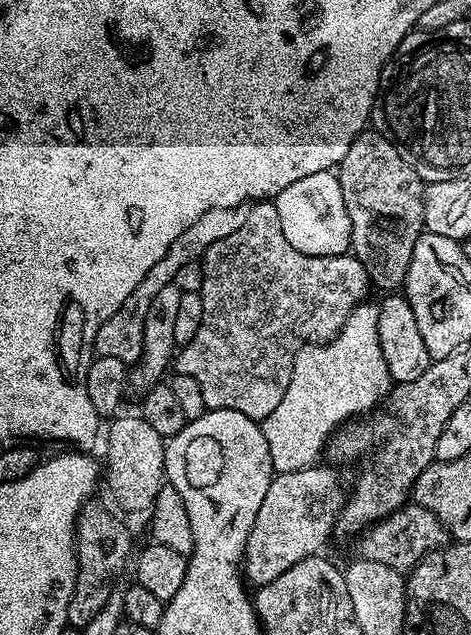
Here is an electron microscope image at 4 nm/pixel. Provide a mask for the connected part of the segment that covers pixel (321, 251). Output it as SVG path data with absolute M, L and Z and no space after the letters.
M333 171L311 173L311 177L291 181L287 189L277 192L275 202L287 242L299 249L299 253L327 257L344 255L350 250L351 221L345 212L343 189L339 189L339 181Z

